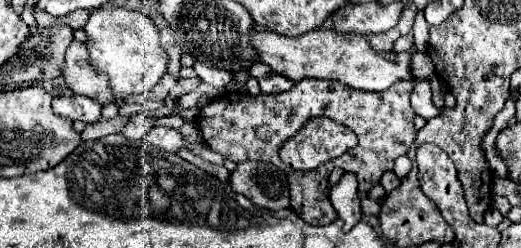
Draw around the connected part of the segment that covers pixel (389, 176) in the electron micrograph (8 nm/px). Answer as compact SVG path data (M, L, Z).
M387 171L381 177L380 184L383 186L386 193L390 194L393 191L393 188L399 186L400 179L396 176L394 171Z

